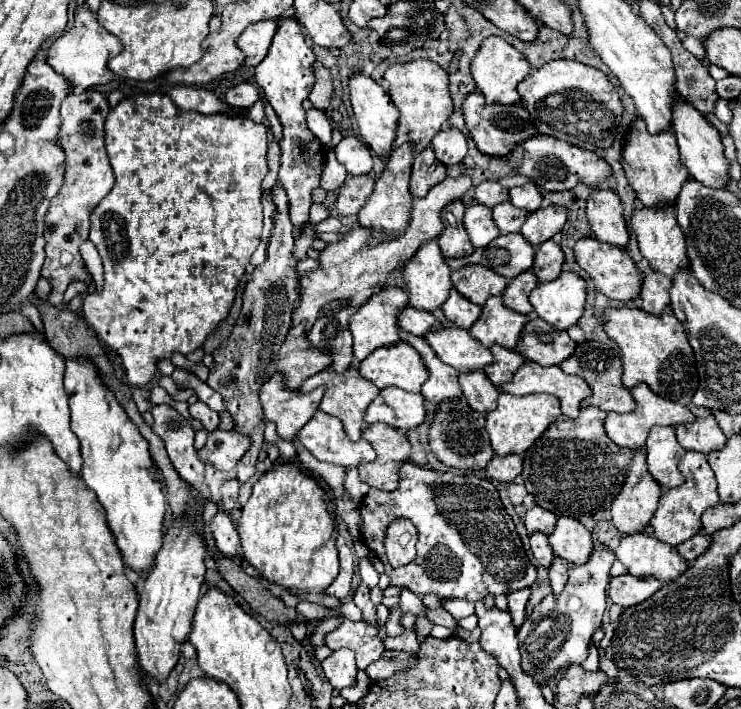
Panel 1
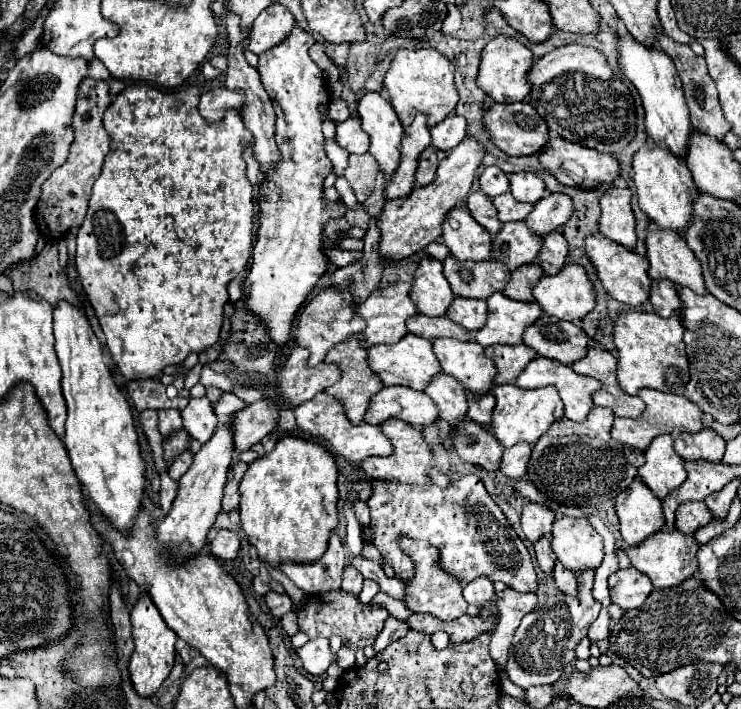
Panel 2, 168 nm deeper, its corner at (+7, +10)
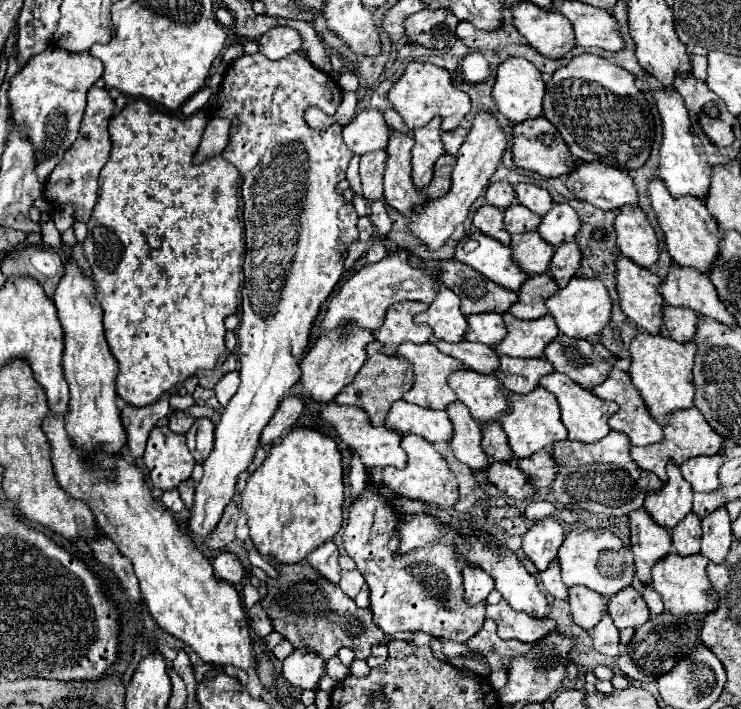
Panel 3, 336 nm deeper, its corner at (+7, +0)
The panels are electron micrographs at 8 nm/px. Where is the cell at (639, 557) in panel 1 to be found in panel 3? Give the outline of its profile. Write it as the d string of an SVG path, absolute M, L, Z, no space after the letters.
M667 554L651 568L651 588L657 590L663 598L665 610L675 612L675 616L685 614L699 614L699 612L711 612L717 604L717 596L711 592L711 582L707 578L707 558L703 554L691 554L691 556L679 556L679 554Z

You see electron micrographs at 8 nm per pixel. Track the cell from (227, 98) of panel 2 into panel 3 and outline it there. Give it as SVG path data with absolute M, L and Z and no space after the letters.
M217 116L209 118L207 128L203 132L203 140L201 140L197 154L195 154L195 162L201 162L211 154L223 152L227 142L229 142L229 120L217 118Z

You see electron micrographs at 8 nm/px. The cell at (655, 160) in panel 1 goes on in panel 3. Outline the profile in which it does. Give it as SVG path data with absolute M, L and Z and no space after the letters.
M651 178L647 190L649 190L651 206L657 214L659 228L665 234L665 246L673 262L679 266L693 266L699 268L701 272L709 272L717 256L717 244L721 240L721 232L717 228L717 220L707 212L705 202L695 196L683 196L681 200L675 200L661 178Z

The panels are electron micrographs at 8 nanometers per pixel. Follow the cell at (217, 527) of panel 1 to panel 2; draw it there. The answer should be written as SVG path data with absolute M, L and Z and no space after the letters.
M219 530L211 542L211 554L221 560L235 560L239 554L239 538L229 530Z

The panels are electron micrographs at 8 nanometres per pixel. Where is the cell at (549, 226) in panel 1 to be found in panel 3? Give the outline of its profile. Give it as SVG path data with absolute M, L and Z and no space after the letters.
M553 204L553 208L541 218L537 232L547 244L559 246L561 242L571 242L579 226L579 216L569 204Z

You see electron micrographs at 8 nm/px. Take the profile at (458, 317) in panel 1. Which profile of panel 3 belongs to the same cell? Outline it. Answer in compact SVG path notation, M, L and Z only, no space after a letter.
M471 314L467 316L467 334L465 340L481 342L487 346L497 344L497 340L503 340L505 324L501 314Z

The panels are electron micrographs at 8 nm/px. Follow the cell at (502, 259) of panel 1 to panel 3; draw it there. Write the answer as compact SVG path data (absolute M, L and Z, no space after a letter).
M535 230L511 236L511 250L513 262L529 276L547 272L549 260L555 252L555 248L551 244L545 244L545 240L541 240Z

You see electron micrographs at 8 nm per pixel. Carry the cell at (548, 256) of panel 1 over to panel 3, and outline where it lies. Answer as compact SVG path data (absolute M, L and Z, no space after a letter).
M563 242L561 246L557 246L553 258L551 258L551 264L549 264L549 274L551 278L557 282L559 288L563 288L571 276L575 276L577 268L579 268L579 248L575 242Z

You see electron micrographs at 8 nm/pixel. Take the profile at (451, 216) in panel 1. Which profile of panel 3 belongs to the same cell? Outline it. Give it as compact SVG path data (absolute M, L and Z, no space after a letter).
M473 232L471 238L479 242L477 248L473 252L465 252L462 239L455 248L453 258L475 268L495 284L503 284L505 288L519 290L519 284L523 284L527 276L523 276L523 272L519 272L519 268L511 264L511 248L499 244L497 240L491 240L489 236L483 236L481 232Z

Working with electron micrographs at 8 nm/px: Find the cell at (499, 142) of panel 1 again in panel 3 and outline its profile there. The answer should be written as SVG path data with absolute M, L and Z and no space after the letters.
M543 116L513 126L513 162L519 168L533 170L549 178L563 176L575 166L575 158L571 156L569 148L563 144L563 138L559 136L559 132L555 132L555 126L547 122Z

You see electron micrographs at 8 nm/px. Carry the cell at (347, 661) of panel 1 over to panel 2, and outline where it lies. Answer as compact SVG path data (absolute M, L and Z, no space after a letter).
M327 638L309 640L305 646L297 648L297 654L303 662L303 668L313 676L323 676L327 666L333 660L333 652L329 650L329 640Z

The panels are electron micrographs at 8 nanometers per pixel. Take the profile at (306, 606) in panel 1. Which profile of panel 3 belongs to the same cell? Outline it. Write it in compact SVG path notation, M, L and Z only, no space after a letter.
M257 602L247 610L247 616L251 620L251 628L259 634L259 636L267 636L269 632L273 632L273 620L269 618L269 614L263 610L263 606Z

